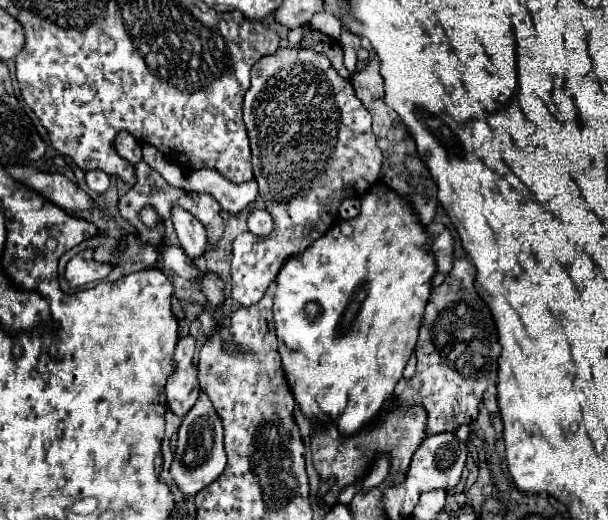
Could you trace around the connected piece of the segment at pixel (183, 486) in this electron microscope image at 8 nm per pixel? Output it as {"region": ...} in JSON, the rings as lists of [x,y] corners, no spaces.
{"region":[[[202,392],[192,406],[192,410],[184,416],[182,426],[178,430],[178,444],[174,450],[174,460],[170,464],[170,476],[184,494],[198,494],[202,488],[206,488],[216,476],[220,476],[220,470],[224,470],[226,454],[224,454],[224,436],[222,436],[222,422],[208,400],[208,396]]]}

